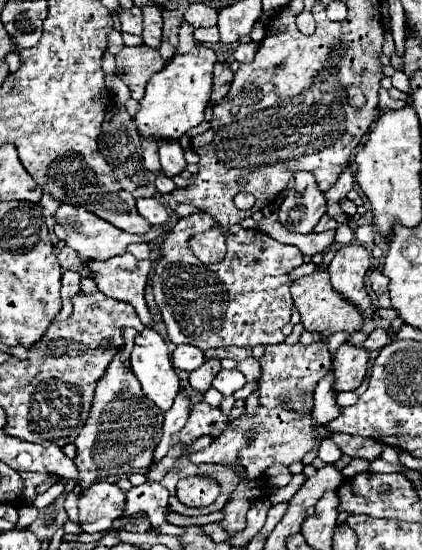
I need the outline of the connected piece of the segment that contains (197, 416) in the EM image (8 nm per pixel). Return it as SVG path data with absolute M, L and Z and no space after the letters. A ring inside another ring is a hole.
M197 402L191 406L191 416L187 424L177 433L175 438L171 438L171 446L181 444L183 454L189 454L191 444L201 438L201 436L211 436L217 438L223 434L225 426L229 426L229 416L221 412L221 408L213 408L205 402Z

